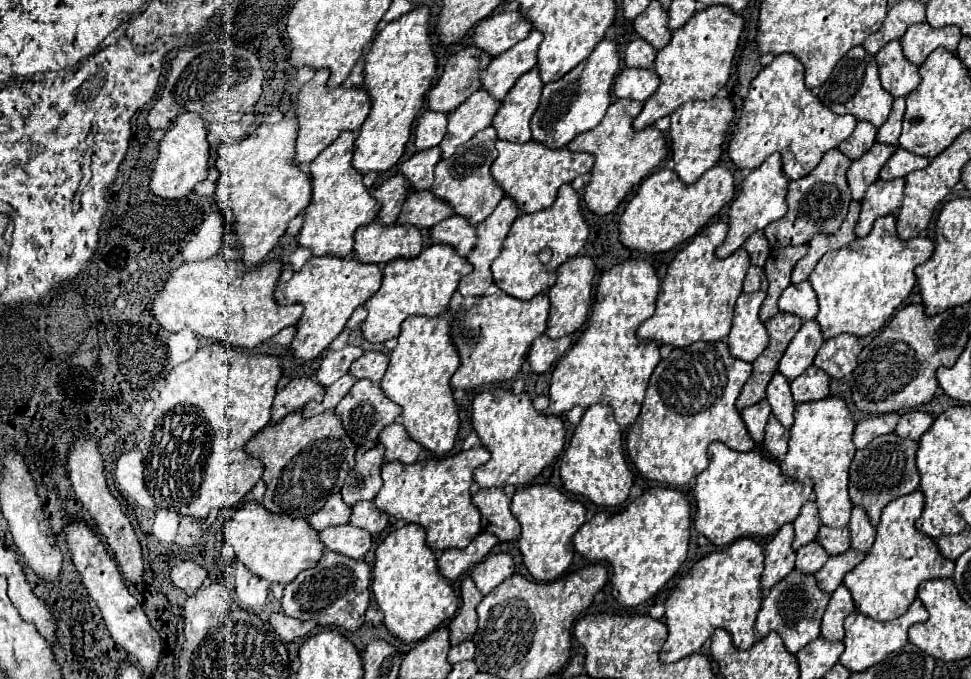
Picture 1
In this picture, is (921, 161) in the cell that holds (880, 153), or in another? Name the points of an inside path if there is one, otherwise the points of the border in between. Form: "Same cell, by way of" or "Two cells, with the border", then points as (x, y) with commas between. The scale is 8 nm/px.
Two cells, with the border (880, 179), (879, 172), (881, 168), (887, 164), (889, 158), (898, 150), (898, 147)

